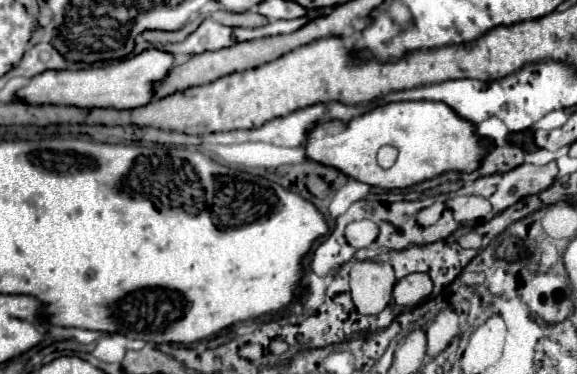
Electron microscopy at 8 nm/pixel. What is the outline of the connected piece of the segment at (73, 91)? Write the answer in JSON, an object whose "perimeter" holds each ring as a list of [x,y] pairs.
{"perimeter":[[[146,48],[136,56],[110,60],[102,66],[90,66],[82,70],[46,70],[34,76],[30,84],[16,94],[16,98],[26,100],[28,104],[66,104],[80,108],[98,106],[98,108],[118,108],[118,110],[138,108],[152,100],[154,88],[162,84],[172,64],[174,64],[174,54],[158,48]]]}

